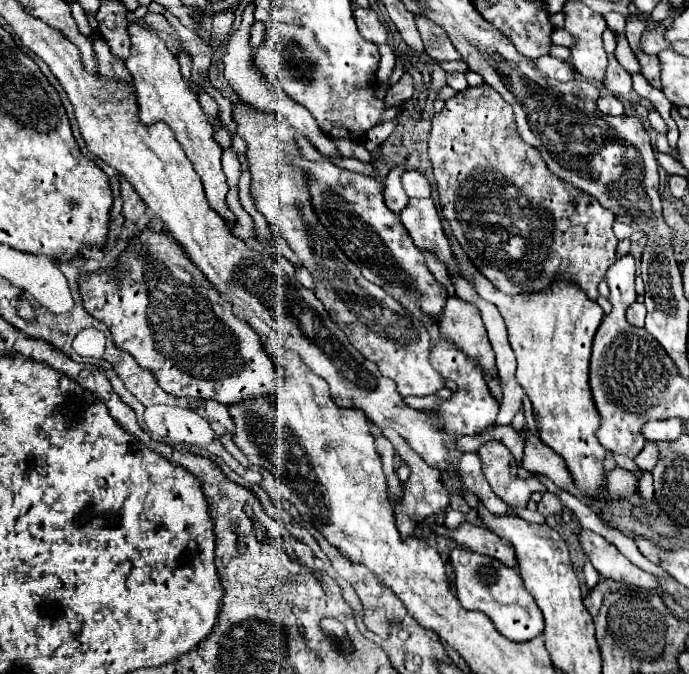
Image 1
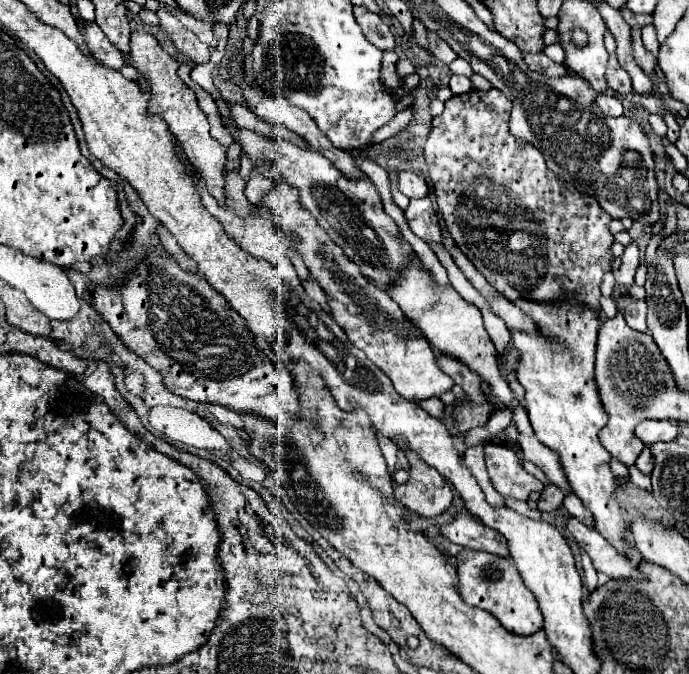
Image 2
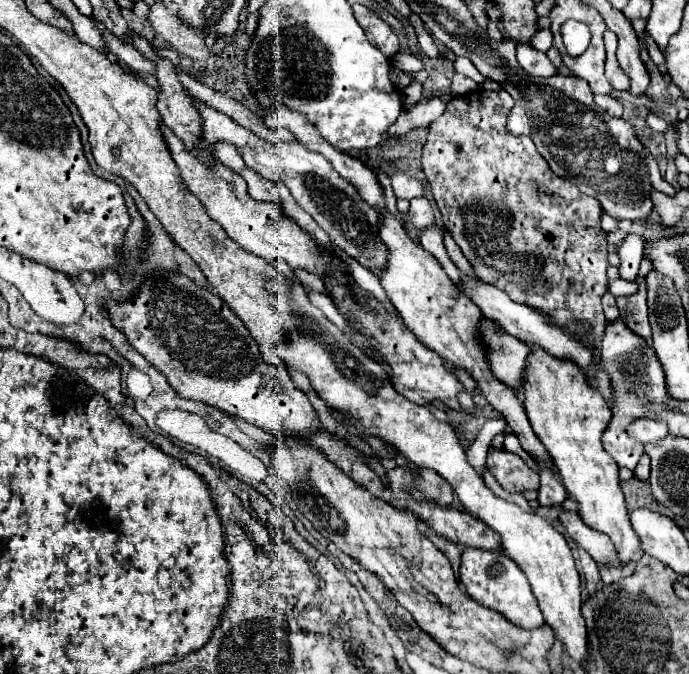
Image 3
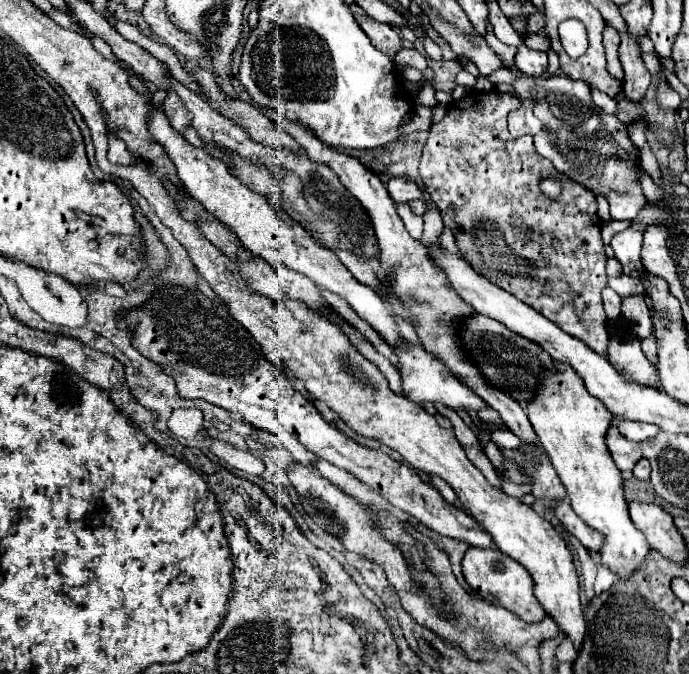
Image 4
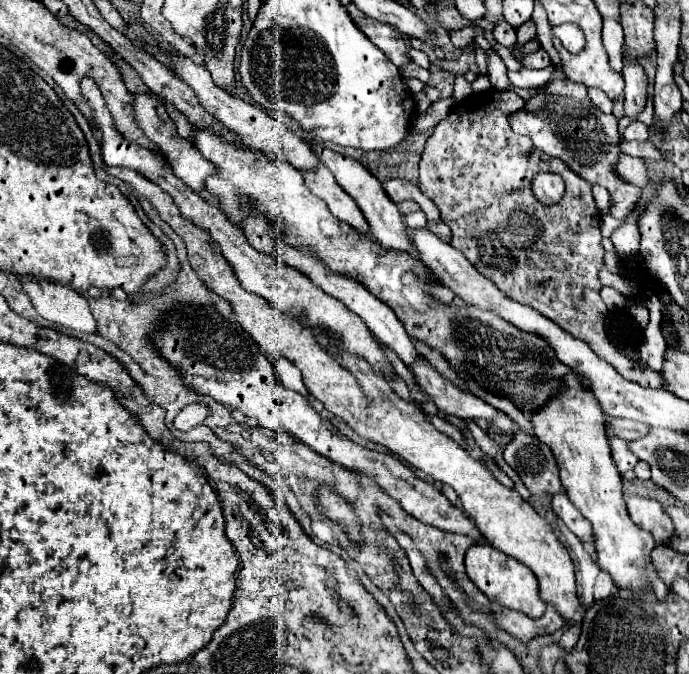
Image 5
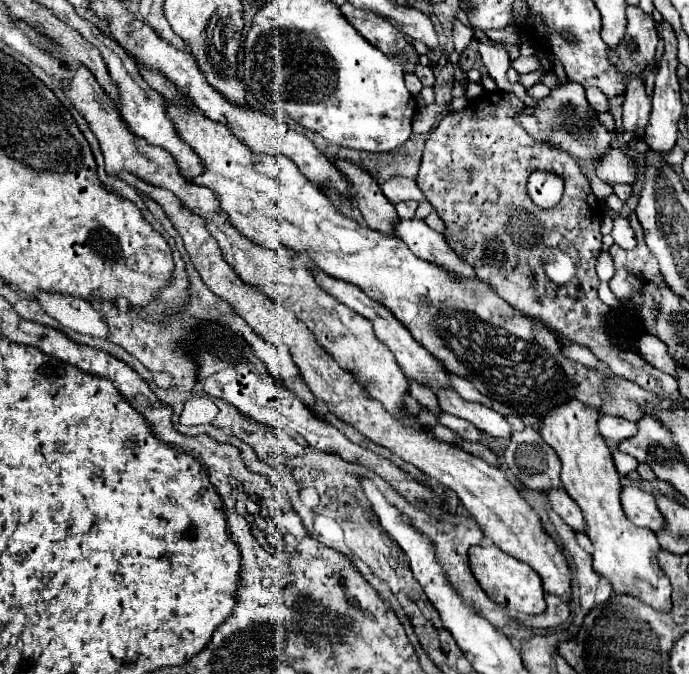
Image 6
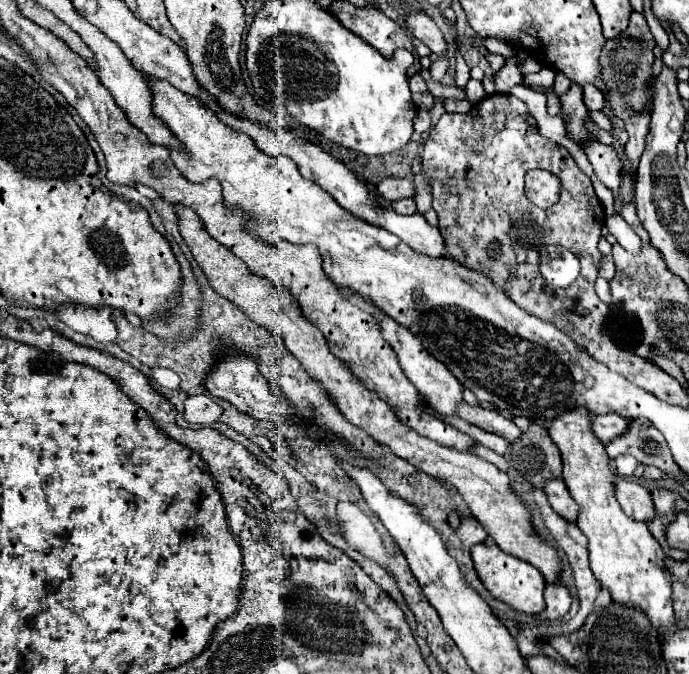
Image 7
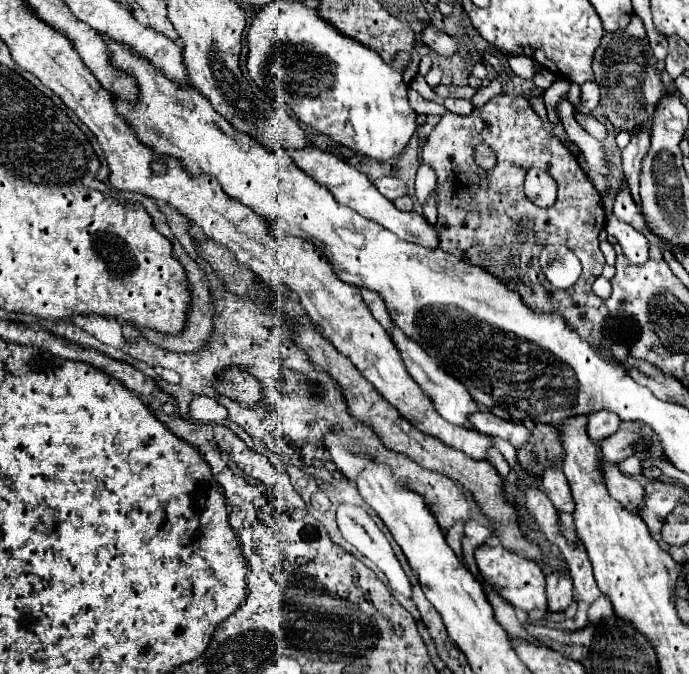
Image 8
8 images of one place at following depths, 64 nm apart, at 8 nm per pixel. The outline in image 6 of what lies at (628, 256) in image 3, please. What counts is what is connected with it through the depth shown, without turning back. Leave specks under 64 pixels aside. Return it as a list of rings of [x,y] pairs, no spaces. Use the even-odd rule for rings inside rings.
[[[622,216],[614,218],[612,238],[614,238],[614,242],[616,242],[620,248],[636,248],[636,234],[632,232],[628,220],[622,218]]]

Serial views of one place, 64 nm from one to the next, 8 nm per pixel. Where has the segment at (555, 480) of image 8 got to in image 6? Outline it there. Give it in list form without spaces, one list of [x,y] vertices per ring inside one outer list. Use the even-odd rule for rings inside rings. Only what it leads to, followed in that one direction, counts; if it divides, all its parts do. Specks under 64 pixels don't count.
[[[550,488],[546,492],[548,502],[552,506],[552,510],[576,532],[584,532],[584,520],[582,520],[582,512],[578,508],[576,502],[572,502],[572,498],[568,496],[568,492],[564,488]]]

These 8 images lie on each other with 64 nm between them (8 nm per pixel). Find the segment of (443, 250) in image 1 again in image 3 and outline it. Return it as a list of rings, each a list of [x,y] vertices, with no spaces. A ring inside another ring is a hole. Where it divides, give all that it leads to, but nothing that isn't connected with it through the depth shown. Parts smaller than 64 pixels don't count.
[[[416,198],[416,200],[410,200],[410,218],[412,222],[418,226],[418,228],[426,228],[428,224],[434,222],[434,212],[428,204],[426,198]]]

